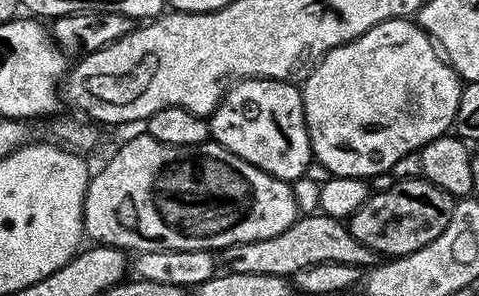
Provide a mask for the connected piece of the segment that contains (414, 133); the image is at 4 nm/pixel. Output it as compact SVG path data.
M412 18L388 19L355 37L349 43L339 45L331 49L320 59L319 62L304 76L301 87L301 100L305 110L305 124L309 134L309 144L313 150L313 159L321 162L327 167L333 177L342 175L352 179L368 180L369 175L381 175L389 171L400 159L405 159L409 154L420 152L431 141L435 141L440 135L446 134L452 128L457 110L459 109L459 97L463 80L448 62L443 58L442 52L438 50L432 39L422 27L417 26Z

